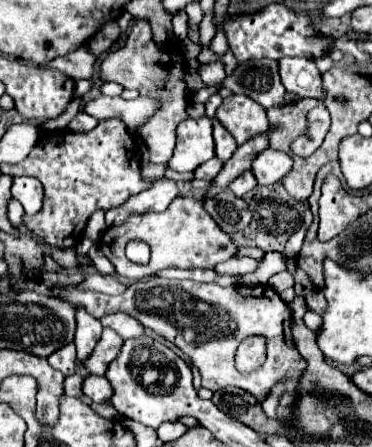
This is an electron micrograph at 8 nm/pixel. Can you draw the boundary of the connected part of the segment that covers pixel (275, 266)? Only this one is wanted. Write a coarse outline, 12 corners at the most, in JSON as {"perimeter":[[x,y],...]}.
{"perimeter":[[268,252],[242,284],[266,284],[270,276],[286,268],[280,252]]}

